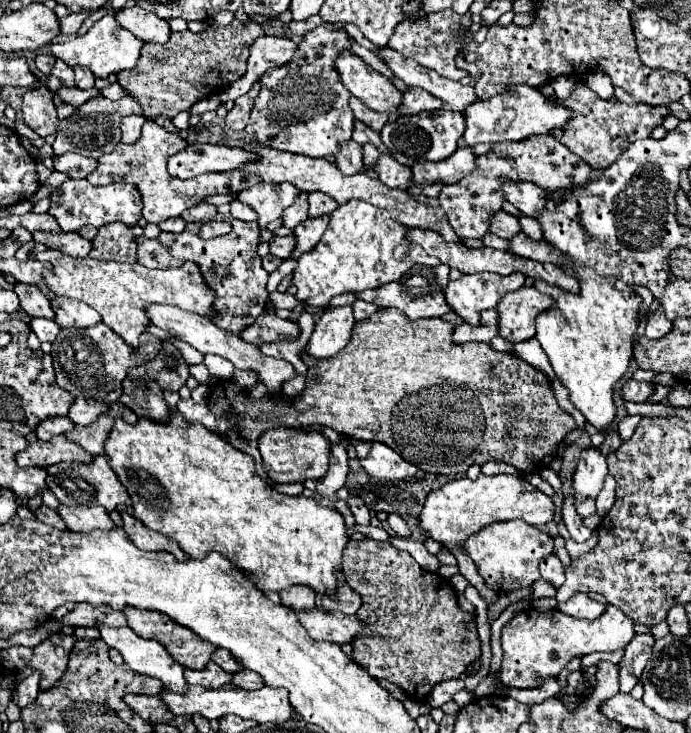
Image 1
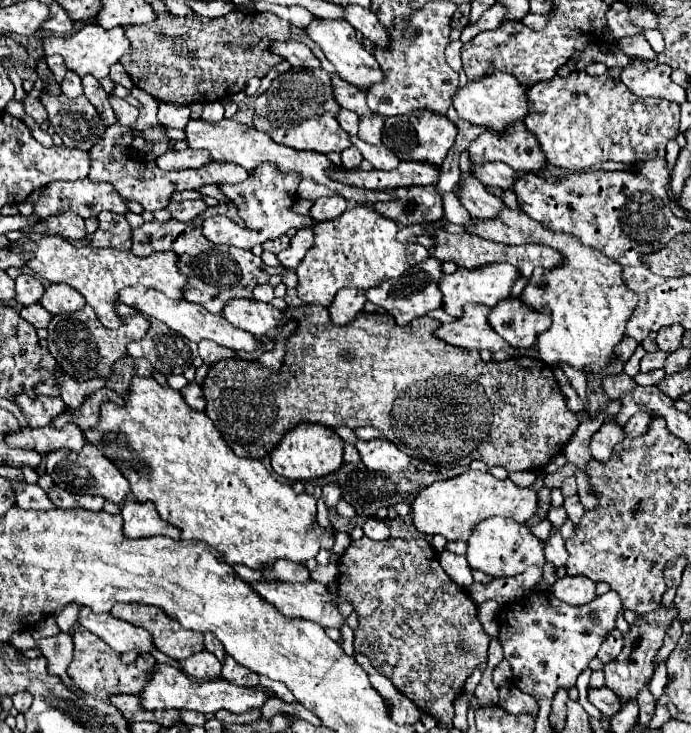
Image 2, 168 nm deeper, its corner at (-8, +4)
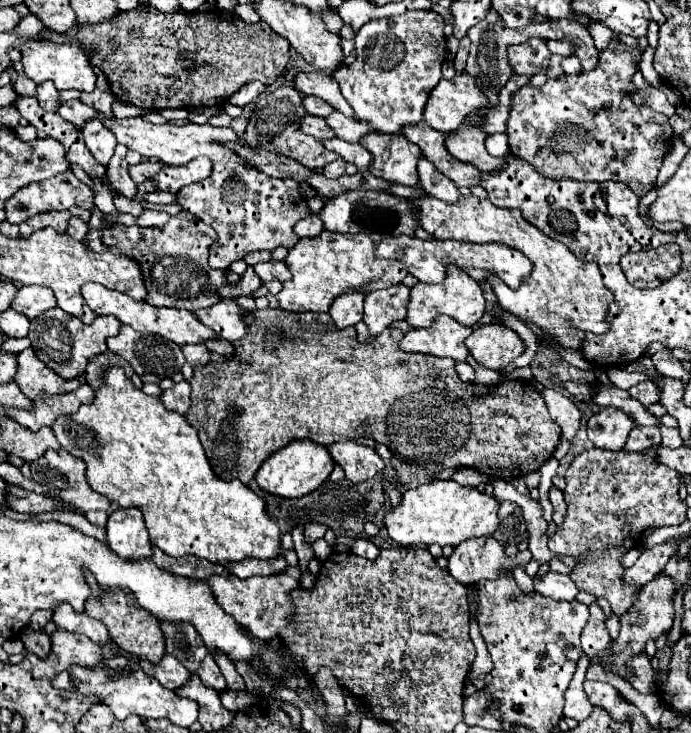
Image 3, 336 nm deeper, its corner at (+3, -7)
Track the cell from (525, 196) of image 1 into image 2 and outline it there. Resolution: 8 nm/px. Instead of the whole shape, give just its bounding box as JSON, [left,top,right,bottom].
[471,161,515,189]

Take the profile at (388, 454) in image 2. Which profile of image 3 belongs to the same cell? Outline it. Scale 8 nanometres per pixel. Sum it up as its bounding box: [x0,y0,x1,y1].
[328,440,384,484]

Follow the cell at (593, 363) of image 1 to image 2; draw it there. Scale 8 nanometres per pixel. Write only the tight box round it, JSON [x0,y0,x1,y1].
[463,205,637,373]

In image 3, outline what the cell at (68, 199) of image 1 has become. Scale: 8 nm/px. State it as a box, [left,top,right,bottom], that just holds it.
[4,170,96,224]

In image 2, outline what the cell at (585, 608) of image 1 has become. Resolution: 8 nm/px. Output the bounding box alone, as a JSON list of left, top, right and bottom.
[551,575,595,605]

